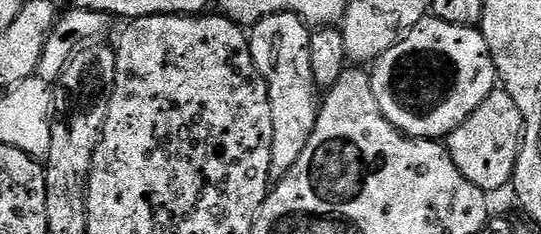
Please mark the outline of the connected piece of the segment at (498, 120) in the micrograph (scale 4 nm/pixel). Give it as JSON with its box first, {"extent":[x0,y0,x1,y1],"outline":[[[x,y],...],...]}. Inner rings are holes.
{"extent":[444,88,524,192],"outline":[[[495,88],[492,93],[445,139],[444,145],[450,151],[452,160],[476,188],[493,192],[511,185],[516,158],[520,156],[522,137],[524,136],[524,116],[516,106],[512,96],[501,88]]]}

